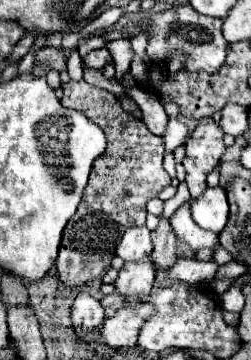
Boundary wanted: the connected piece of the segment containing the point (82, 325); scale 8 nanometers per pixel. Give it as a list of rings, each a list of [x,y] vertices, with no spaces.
[[[79,294],[71,308],[71,320],[73,320],[79,340],[89,342],[85,336],[101,326],[101,322],[105,320],[105,312],[99,300],[91,298],[89,294]]]

